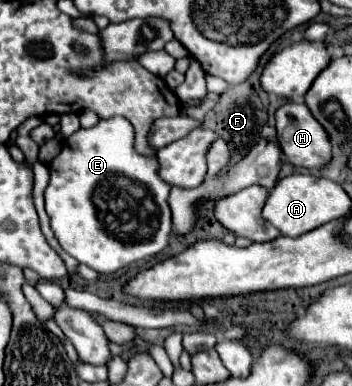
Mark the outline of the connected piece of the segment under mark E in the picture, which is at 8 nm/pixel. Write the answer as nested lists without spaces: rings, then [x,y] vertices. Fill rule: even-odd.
[[[125,117],[99,119],[99,123],[95,127],[89,127],[89,129],[81,127],[79,131],[75,131],[71,137],[65,139],[65,145],[63,145],[61,153],[47,167],[49,167],[49,173],[51,173],[51,179],[49,179],[49,185],[45,189],[45,211],[49,215],[51,229],[53,229],[55,237],[59,239],[61,247],[71,257],[75,257],[79,263],[95,269],[97,273],[115,273],[117,269],[127,267],[131,263],[139,263],[139,261],[151,259],[153,255],[161,253],[169,245],[169,237],[171,237],[171,209],[169,209],[167,197],[169,197],[169,189],[171,187],[165,181],[159,181],[159,177],[157,177],[157,167],[159,167],[157,159],[155,157],[143,157],[143,155],[139,155],[135,151],[135,129],[133,129],[133,125]]]

